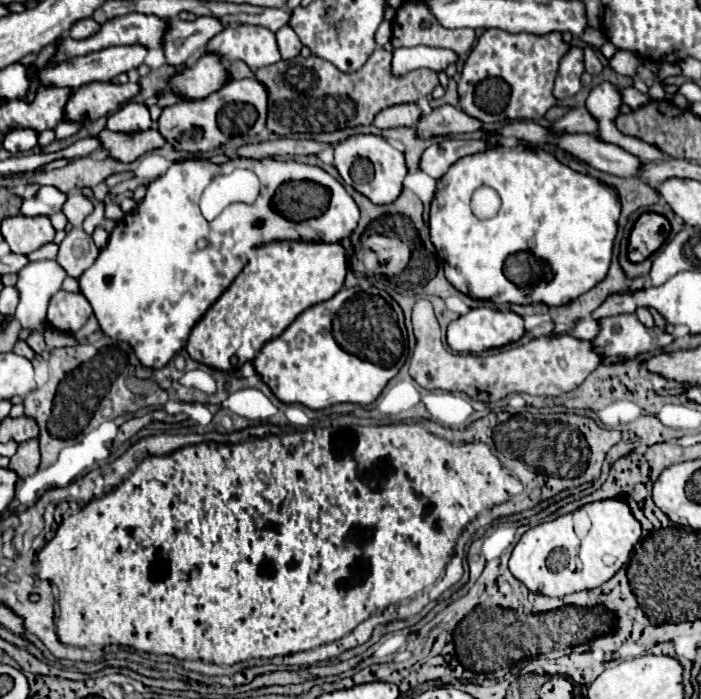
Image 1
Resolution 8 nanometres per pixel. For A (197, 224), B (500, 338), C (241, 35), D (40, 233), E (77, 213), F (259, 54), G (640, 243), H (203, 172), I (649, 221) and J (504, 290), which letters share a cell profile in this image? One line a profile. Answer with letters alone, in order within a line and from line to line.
A H
B
C F
D
E
G I
J

